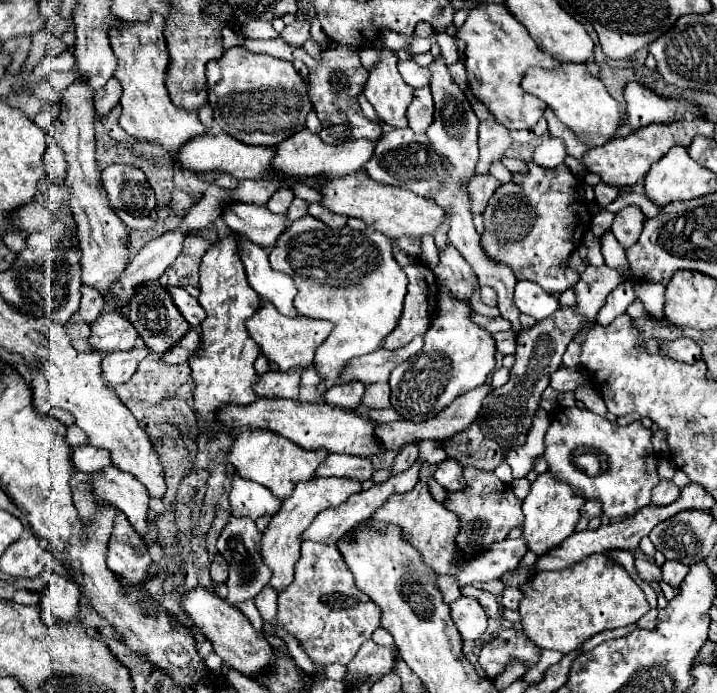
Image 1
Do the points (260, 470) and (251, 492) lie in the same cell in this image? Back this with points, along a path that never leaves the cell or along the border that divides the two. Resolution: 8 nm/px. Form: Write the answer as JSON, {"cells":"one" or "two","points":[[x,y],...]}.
{"cells":"two","points":[[236,473],[245,479],[249,479],[249,481],[260,483],[282,502]]}

